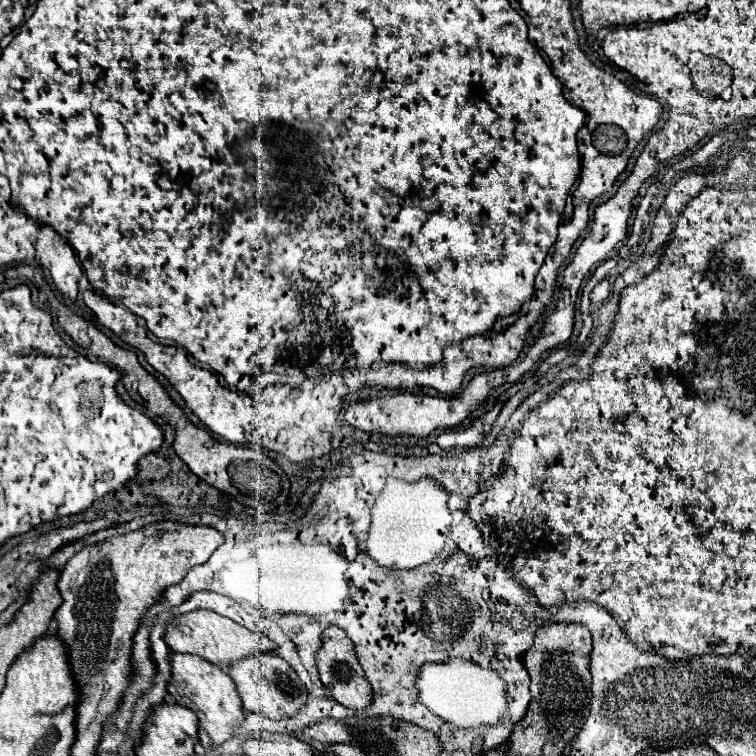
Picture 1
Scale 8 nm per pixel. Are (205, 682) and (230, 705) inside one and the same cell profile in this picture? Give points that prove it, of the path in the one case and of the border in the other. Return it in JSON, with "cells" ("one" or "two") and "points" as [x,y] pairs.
{"cells":"one","points":[[229,703]]}

